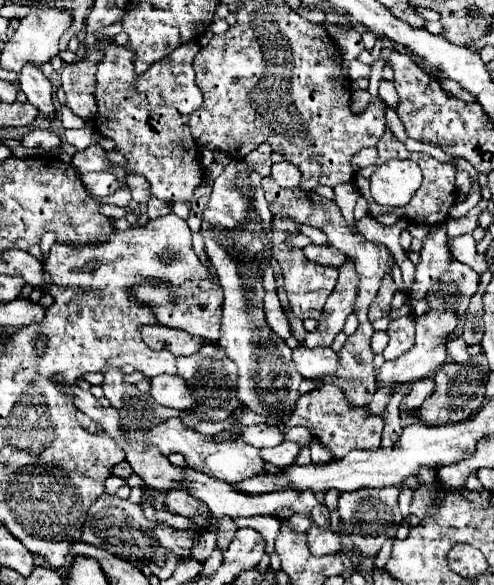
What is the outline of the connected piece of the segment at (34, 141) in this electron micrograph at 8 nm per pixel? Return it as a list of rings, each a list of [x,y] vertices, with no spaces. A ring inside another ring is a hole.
[[[28,131],[20,139],[20,143],[24,147],[40,147],[44,151],[52,151],[52,149],[56,149],[60,145],[60,137],[56,133],[52,133],[52,131]]]

